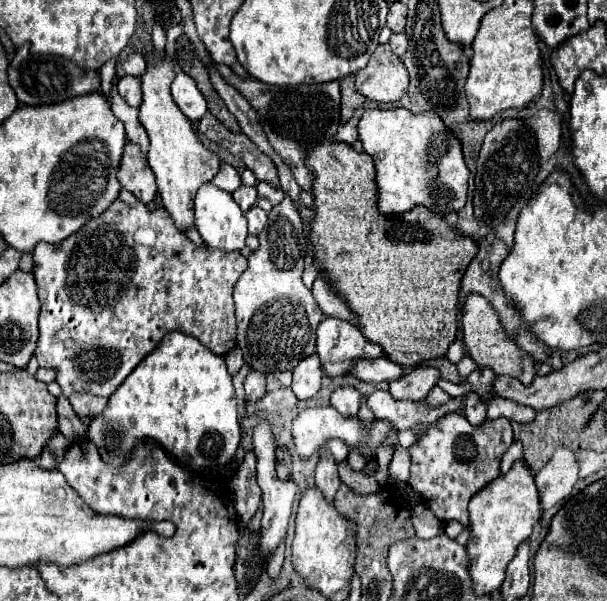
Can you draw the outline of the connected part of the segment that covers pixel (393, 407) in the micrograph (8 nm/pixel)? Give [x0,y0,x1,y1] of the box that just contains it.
[368,390,464,430]

